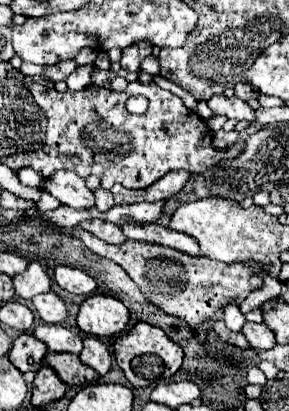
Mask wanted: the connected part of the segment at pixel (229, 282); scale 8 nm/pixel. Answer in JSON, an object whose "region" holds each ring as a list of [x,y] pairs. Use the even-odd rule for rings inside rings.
{"region":[[[79,232],[79,238],[91,252],[117,262],[139,286],[141,294],[149,304],[153,304],[155,308],[163,310],[169,316],[179,318],[191,330],[197,330],[199,324],[221,316],[223,308],[231,300],[241,304],[255,290],[251,286],[253,266],[249,262],[223,264],[207,256],[189,256],[185,252],[177,252],[175,248],[165,248],[159,244],[143,244],[137,240],[125,240],[125,244],[113,246],[95,238],[89,232]]]}

